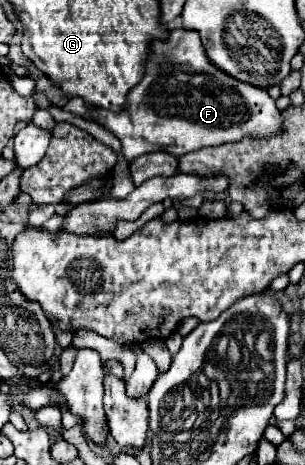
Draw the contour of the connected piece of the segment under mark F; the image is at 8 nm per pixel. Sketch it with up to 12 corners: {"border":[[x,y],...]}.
{"border":[[198,31],[150,41],[118,113],[88,107],[128,163],[270,137],[268,91],[208,59]]}

